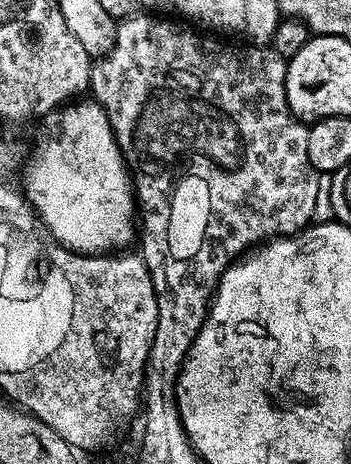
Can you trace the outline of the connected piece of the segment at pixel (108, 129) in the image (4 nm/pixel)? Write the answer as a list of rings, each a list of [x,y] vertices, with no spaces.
[[[75,100],[44,114],[35,134],[35,147],[27,167],[21,170],[21,189],[35,210],[36,219],[58,245],[76,254],[109,254],[122,251],[137,238],[137,199],[133,178],[115,139],[109,116],[94,100]]]

